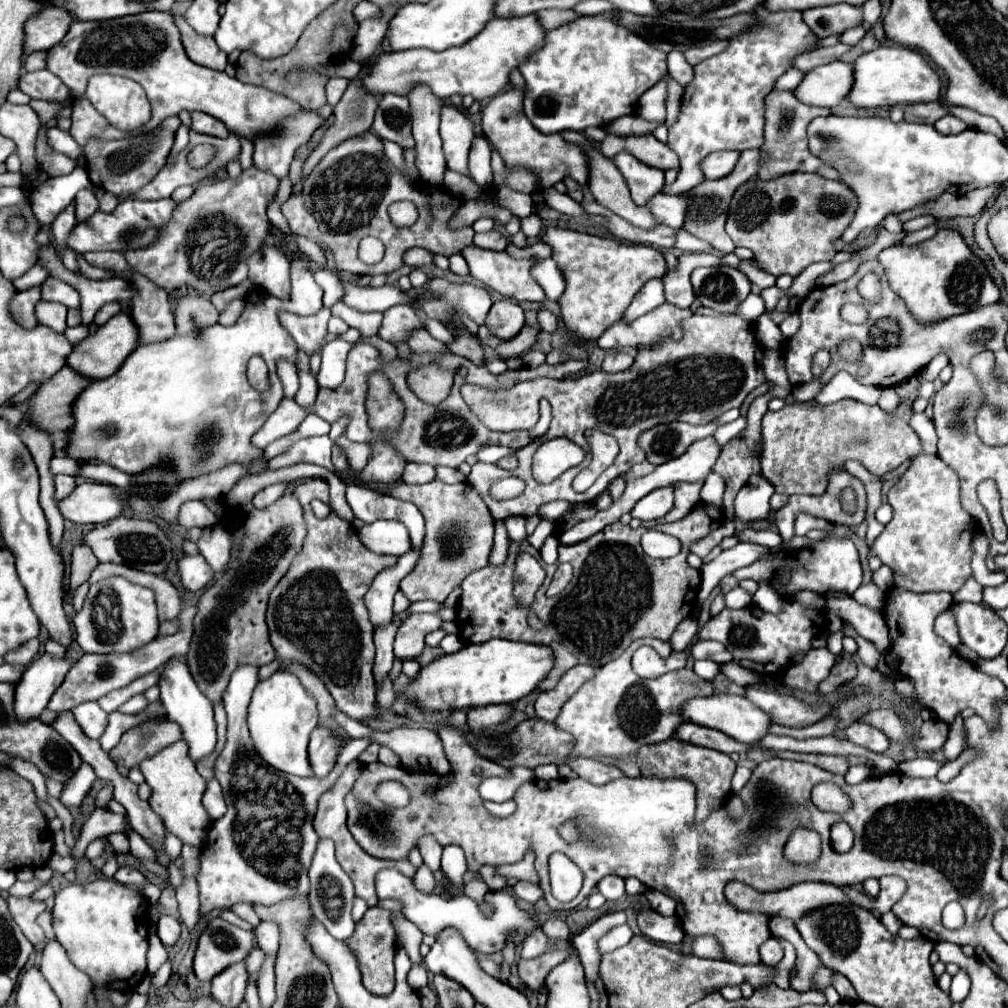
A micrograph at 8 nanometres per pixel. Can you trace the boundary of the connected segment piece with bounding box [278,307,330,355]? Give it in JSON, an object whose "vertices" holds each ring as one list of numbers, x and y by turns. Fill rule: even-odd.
{"vertices":[[324,307,316,315,310,315,310,317,280,311,278,319,280,319,282,327,294,337,294,341,308,355,312,355,322,345,322,341,326,337,326,325,328,325,328,319,330,319,330,309]]}

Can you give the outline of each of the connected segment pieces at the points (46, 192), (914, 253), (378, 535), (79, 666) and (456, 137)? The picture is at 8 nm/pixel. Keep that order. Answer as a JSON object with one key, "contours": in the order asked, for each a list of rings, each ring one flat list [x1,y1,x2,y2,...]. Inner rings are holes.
{"contours":[[[76,167,70,175,50,177,48,181,44,181,36,189,32,189,30,203,32,203,32,209,38,217,38,221,42,225,52,223,54,217,58,217,58,213,62,213,62,209,66,209,72,203,72,199,76,197,76,193,80,189,84,189,88,183,90,183,90,179,86,175,86,169]],[[938,229,932,239,918,245,892,245,880,251,878,261,884,267,892,291,906,301,912,317,922,325,938,323,946,317,968,313,1000,299,1000,291,982,261,968,249,960,233,952,229]],[[374,521,364,525,360,531,360,541,378,555,404,555,410,549,408,529,400,521]],[[184,607,180,613,180,623,182,629,176,635,170,637,156,637,154,641,150,641,148,645,142,645,134,651,128,653,108,653,108,655,82,655,82,659,68,671,68,675,64,677,62,685,54,691,48,709,54,713,62,713,62,711,70,711,76,705,84,703,84,701,98,701,102,695,110,693,112,689,122,689,128,683,132,683,134,679,152,673,154,669,158,669,160,665,164,665,170,657,180,655,184,657,188,653,188,643,192,637,192,619,196,615,196,607]],[[442,107,442,141,448,169,470,177,468,153,474,141,474,131,472,121,456,107]]]}

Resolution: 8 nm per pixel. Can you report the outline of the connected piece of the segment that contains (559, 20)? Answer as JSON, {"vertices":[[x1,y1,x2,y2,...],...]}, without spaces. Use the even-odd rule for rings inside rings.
{"vertices":[[548,9,548,11,538,11,536,13,542,29,550,31,550,29,556,29,568,21,574,21,578,15,576,13,570,13,570,11,558,11,558,9]]}

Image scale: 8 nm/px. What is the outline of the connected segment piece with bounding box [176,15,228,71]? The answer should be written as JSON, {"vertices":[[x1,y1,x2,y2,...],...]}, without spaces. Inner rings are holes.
{"vertices":[[176,15,176,25,180,29,182,45,186,49,186,55,190,57,190,61,216,69,216,71,224,71,224,67,228,63,228,55,222,53,222,49,218,49,214,37,202,37,200,33,194,33,194,29,190,29,190,25,186,25,184,15]]}

